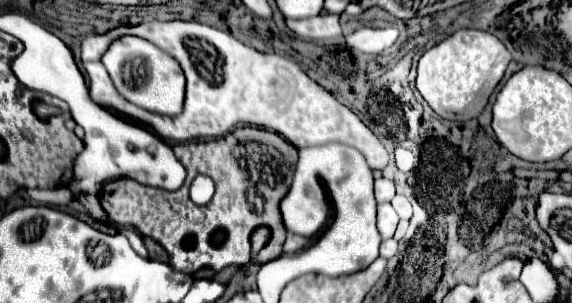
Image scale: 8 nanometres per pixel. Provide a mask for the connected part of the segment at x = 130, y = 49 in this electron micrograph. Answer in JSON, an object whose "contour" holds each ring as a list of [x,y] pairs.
{"contour":[[[121,37],[117,39],[107,53],[103,55],[101,63],[105,65],[107,73],[111,75],[111,81],[115,89],[131,103],[159,115],[175,117],[183,111],[183,97],[185,97],[185,75],[179,67],[179,63],[163,53],[159,47],[149,43],[147,39],[139,37]]]}

